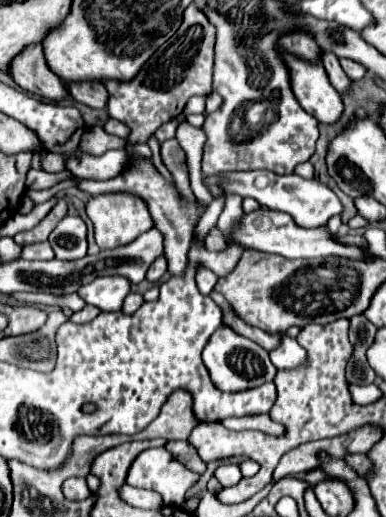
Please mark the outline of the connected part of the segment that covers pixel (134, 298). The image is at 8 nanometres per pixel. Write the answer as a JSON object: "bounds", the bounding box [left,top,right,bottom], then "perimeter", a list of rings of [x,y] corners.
{"bounds":[122,292,144,314],"perimeter":[[[130,292],[130,294],[126,296],[126,300],[124,300],[122,312],[124,312],[124,314],[132,314],[132,312],[136,312],[136,310],[138,310],[142,304],[144,304],[144,298],[142,298],[142,294]]]}

